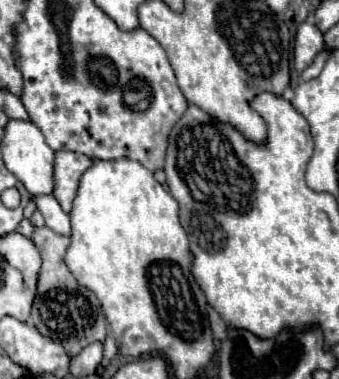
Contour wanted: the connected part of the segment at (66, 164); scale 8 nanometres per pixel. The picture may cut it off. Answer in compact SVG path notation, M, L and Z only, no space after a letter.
M55 152L55 164L53 164L53 196L61 204L65 212L71 210L73 194L77 192L77 182L81 174L93 164L91 158L79 152Z

